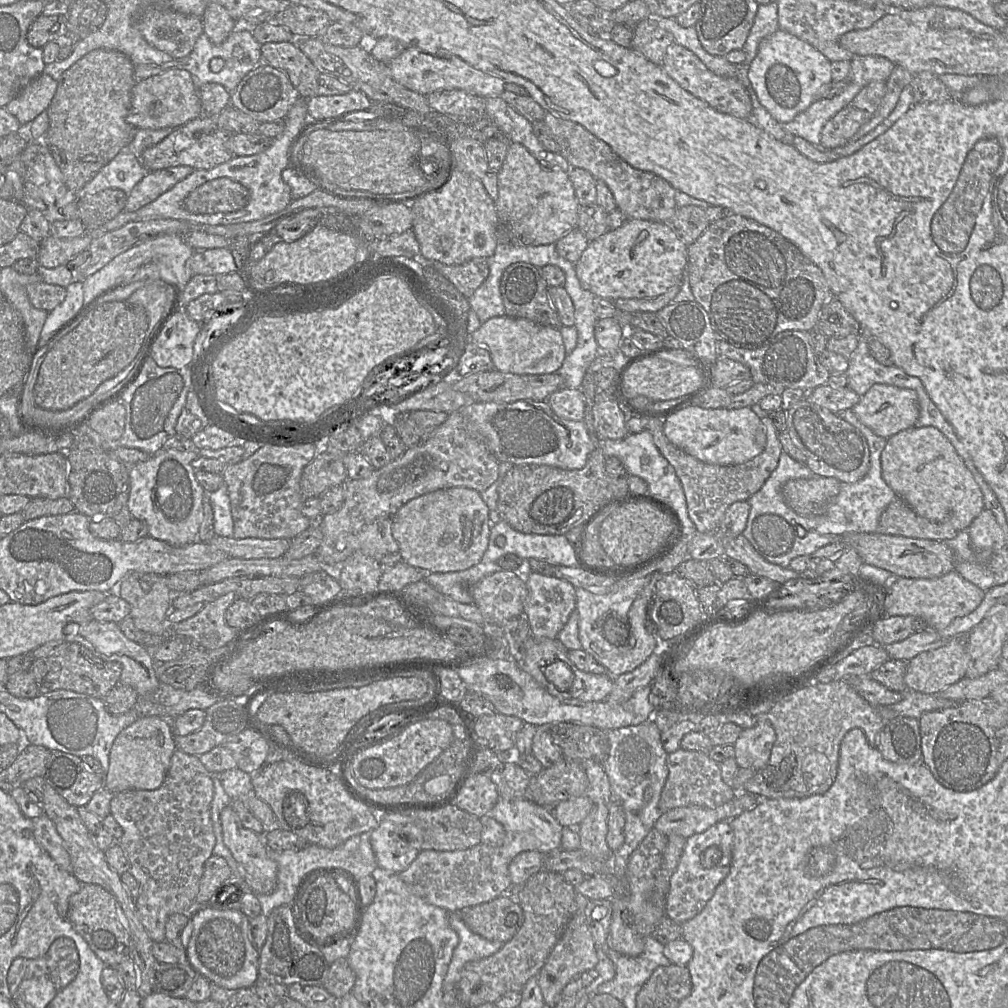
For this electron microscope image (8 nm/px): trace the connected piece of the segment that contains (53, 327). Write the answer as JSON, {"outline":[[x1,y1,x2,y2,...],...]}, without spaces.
{"outline":[[72,282,66,287,64,301,48,312,39,339,39,348,42,349,56,332,64,328,67,323,83,310,83,282]]}

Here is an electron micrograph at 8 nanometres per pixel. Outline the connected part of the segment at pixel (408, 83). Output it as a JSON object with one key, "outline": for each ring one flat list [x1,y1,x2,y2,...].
{"outline":[[406,47,400,55,387,63,392,77,405,88,427,96,436,91,460,89,479,97,500,96,505,81,500,77,474,68,450,52,426,53,417,47]]}

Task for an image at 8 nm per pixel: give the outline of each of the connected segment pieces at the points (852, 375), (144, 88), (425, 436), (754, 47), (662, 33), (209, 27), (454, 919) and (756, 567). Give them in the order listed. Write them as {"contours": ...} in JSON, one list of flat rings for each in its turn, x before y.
{"contours":[[[861,333,857,348,849,358,849,366,846,371,848,386,859,396,863,396,874,384,888,384,899,388,912,389,917,393,919,401,919,418,916,425,925,427,933,426,940,430,944,436,953,445,954,443,946,432,934,425,927,418,927,412,924,412,924,406,927,408,926,397,924,397,921,380,915,376,907,374,901,368,891,365,885,366,880,364,871,354,869,348,869,336]],[[169,69,137,82,132,88,128,122,136,129,174,129,201,115,198,89,186,70]],[[417,410,396,414,394,427,407,449,426,442,447,420,448,413]],[[776,2,758,6,753,26,742,50,746,54,744,65,748,67,757,54,760,42,779,29]],[[650,16,635,25,631,48,662,66,666,50,674,41,674,35,659,26,658,18]],[[208,2,202,16,204,33,215,45,222,44,235,29,235,20,218,3]],[[460,912,450,913,449,923,459,936,459,943,453,951,451,962,444,979,444,993,454,991,460,980,463,967,471,961,487,958,498,952,503,942,490,941,474,933,462,920]],[[742,534,724,537,722,544,725,554,744,564,750,573,769,578,778,584,801,576,789,567,781,567,764,559]]]}

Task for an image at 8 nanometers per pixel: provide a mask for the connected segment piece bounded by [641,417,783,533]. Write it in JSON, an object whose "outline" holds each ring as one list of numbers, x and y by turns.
{"outline":[[641,417,641,419,644,430,650,432,660,453,673,466,684,491,689,518,693,522,695,530,700,533,715,531,732,503,748,500,759,491,777,468,783,452,779,432,769,417,761,418,767,433,767,443,763,452,745,463,727,466,701,462,674,446,664,434,664,419,655,417]]}

